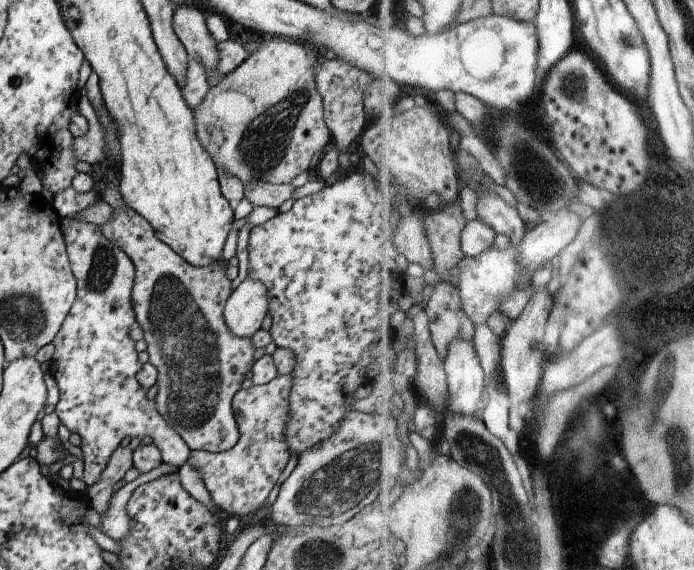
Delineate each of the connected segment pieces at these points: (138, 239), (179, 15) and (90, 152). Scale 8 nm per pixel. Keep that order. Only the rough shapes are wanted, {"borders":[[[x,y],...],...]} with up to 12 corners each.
{"borders":[[[125,205],[97,225],[134,264],[155,406],[192,451],[232,448],[252,340],[231,282]],[[175,6],[176,34],[190,58],[204,64],[211,87],[216,74],[217,42],[208,32],[205,8]],[[79,90],[77,113],[88,121],[88,132],[73,140],[77,159],[104,164],[107,130]]]}

